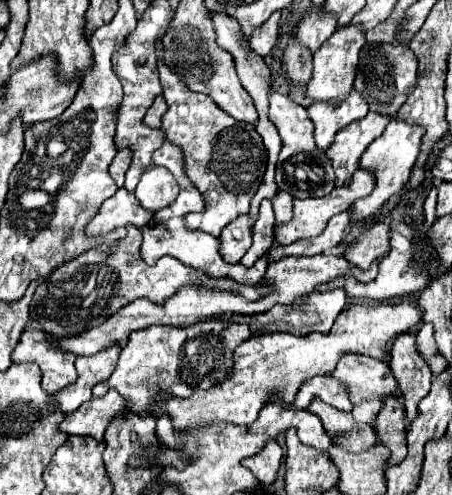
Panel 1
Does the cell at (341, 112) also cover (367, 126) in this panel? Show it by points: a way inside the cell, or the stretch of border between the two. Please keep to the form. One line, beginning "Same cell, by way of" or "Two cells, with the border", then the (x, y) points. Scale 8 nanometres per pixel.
Two cells, with the border (326, 152), (326, 149), (334, 142), (336, 135), (344, 127), (365, 117), (369, 110)

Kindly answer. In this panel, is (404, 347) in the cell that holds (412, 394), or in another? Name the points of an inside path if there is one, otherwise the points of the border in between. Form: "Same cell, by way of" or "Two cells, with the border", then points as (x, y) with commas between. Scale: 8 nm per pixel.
Same cell, by way of (400, 374)

